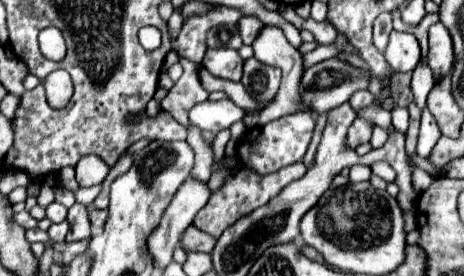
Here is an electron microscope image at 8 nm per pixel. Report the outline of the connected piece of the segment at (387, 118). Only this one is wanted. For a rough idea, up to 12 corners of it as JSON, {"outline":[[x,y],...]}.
{"outline":[[375,104],[361,109],[358,118],[384,129],[392,125],[391,112]]}

